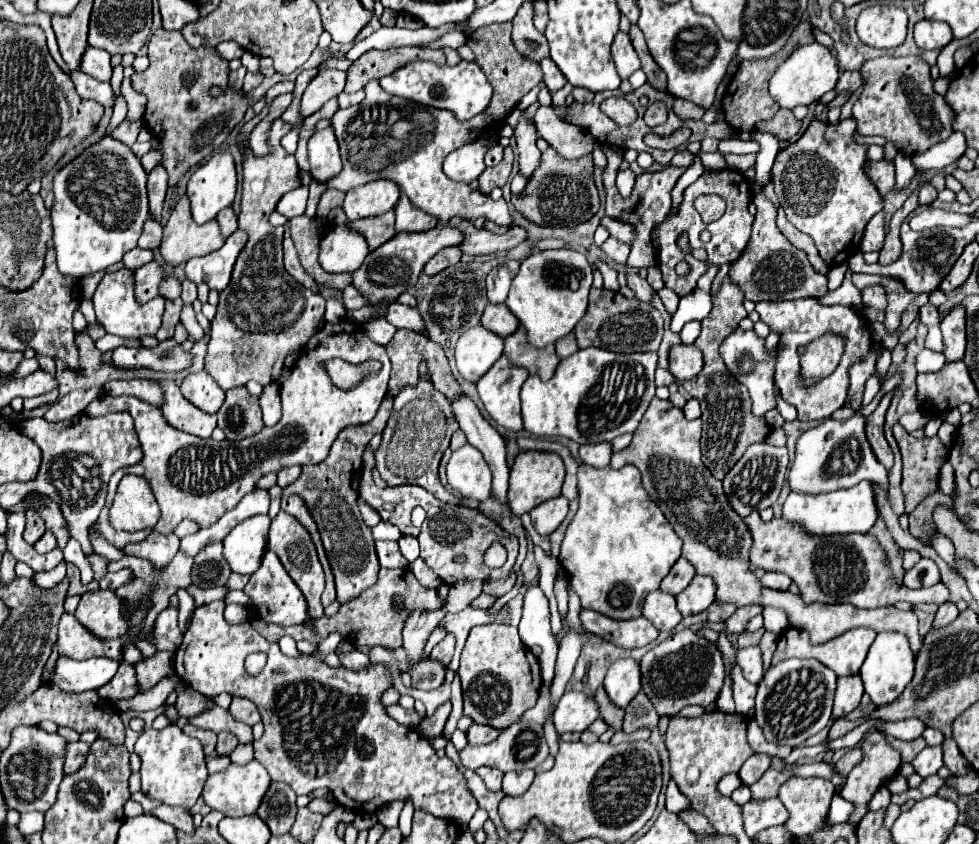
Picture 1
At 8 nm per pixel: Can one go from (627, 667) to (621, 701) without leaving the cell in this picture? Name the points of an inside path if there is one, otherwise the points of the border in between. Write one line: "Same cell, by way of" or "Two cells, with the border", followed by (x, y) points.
Same cell, by way of (618, 680), (621, 699)

